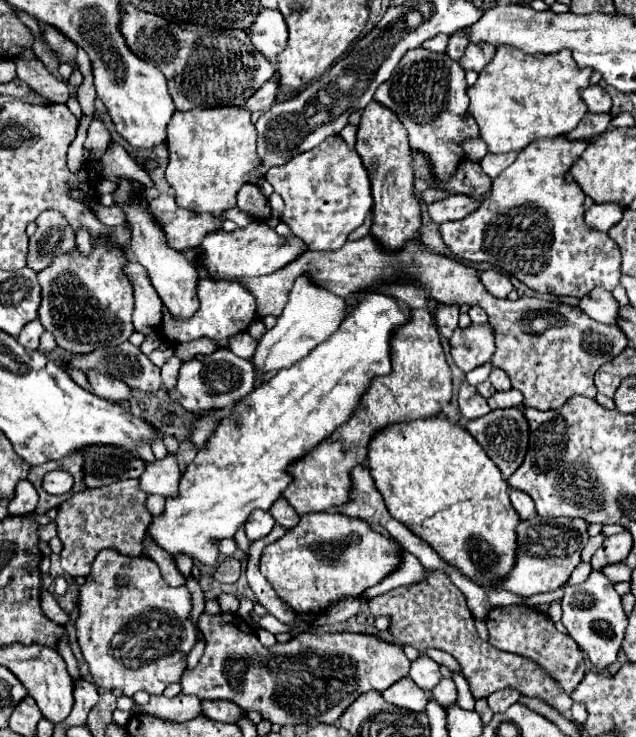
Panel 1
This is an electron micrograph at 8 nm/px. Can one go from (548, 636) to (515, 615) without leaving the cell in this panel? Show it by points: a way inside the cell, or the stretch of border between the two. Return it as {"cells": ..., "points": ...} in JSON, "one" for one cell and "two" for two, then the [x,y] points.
{"cells":"one","points":[[531,625]]}

